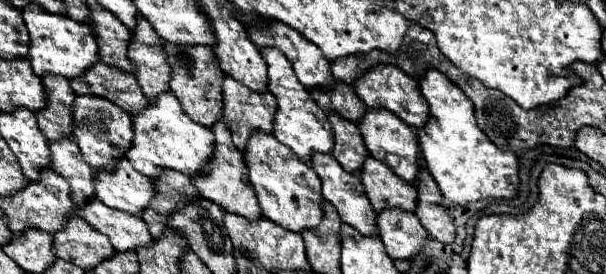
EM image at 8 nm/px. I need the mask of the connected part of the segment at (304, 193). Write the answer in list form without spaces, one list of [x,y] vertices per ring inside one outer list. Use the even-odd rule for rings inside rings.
[[[256,132],[248,140],[244,158],[246,158],[248,170],[250,170],[250,182],[258,196],[264,218],[272,220],[274,224],[278,224],[290,232],[312,230],[320,224],[320,220],[324,216],[324,208],[322,208],[324,198],[322,198],[322,190],[320,190],[320,178],[288,146],[280,144],[270,134]]]

